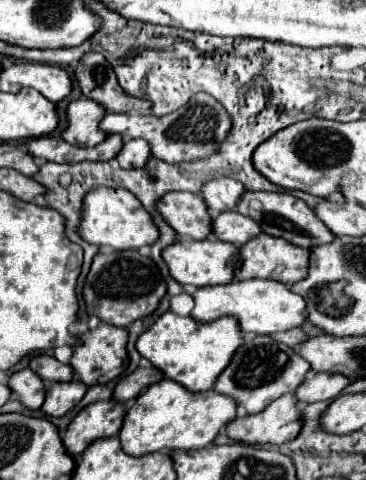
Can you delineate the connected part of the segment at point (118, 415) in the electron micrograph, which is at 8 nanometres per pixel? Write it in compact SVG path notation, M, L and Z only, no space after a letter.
M114 399L100 401L84 407L62 437L68 453L80 457L86 451L86 445L92 445L96 439L114 437L120 433L122 421L126 415L126 405Z

